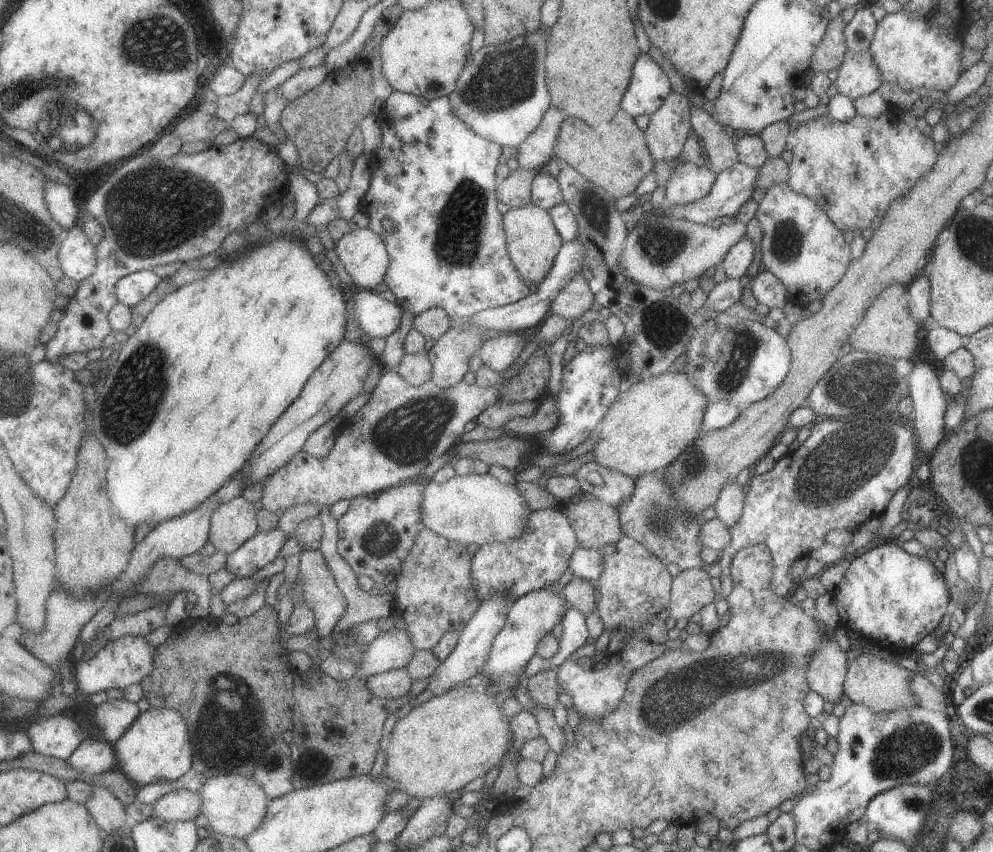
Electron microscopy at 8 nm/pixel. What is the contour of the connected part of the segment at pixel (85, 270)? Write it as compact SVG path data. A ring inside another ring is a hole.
M82 226L68 233L63 242L61 261L67 276L80 283L96 274L100 264L99 248Z

